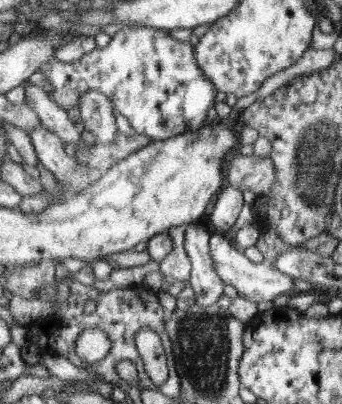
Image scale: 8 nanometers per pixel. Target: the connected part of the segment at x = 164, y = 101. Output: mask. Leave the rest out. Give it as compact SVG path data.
M153 27L121 29L104 48L96 48L73 62L62 62L53 57L41 66L40 71L53 86L49 94L50 99L67 111L80 104L80 117L84 123L81 129L94 133L97 136L96 144L107 146L113 144L119 136L114 108L127 118L135 132L149 136L155 141L165 140L175 135L197 131L197 128L203 126L218 93L216 86L205 77L204 70L200 68L195 48L187 41L172 38L165 30Z

